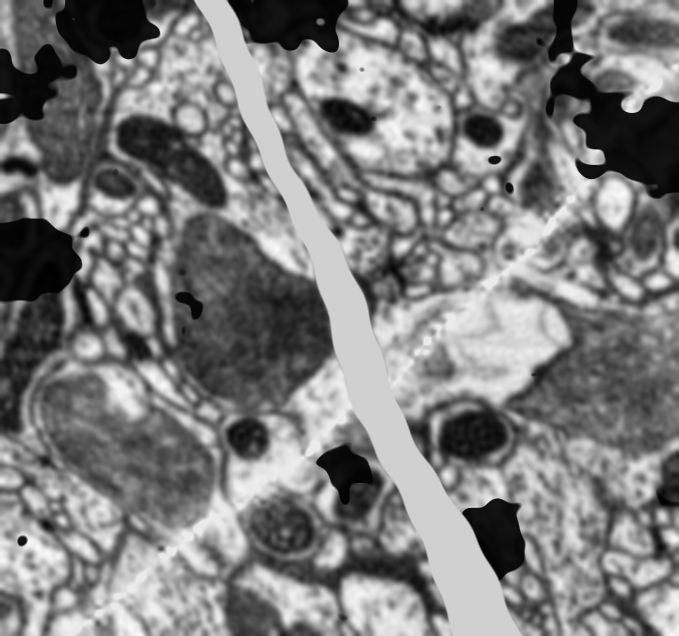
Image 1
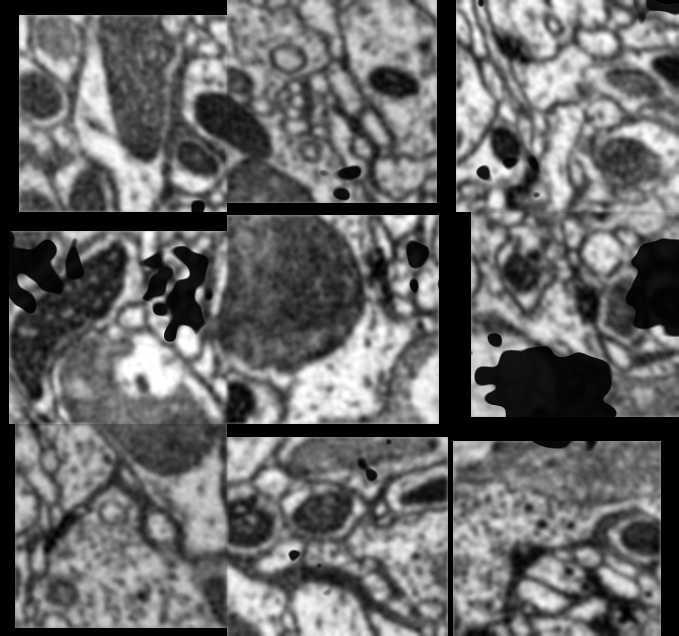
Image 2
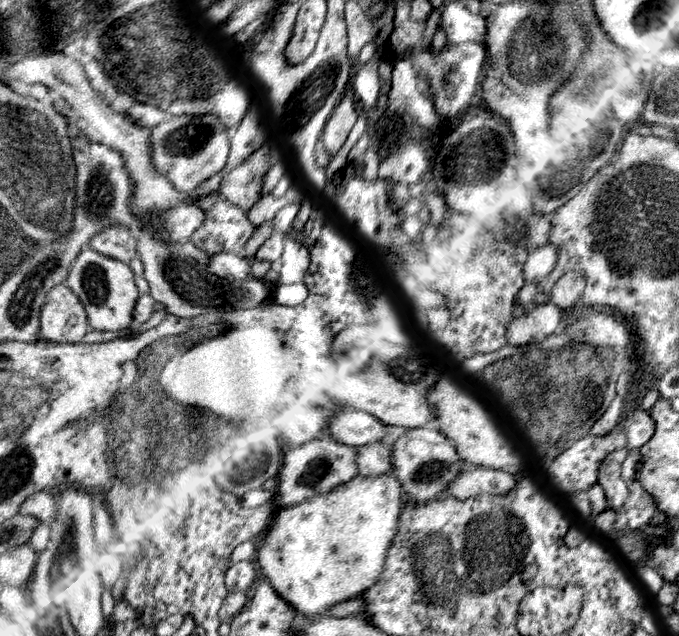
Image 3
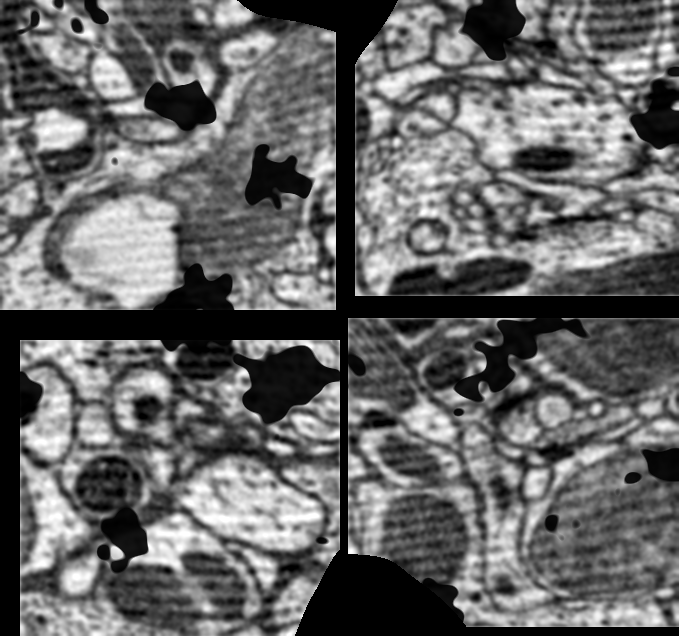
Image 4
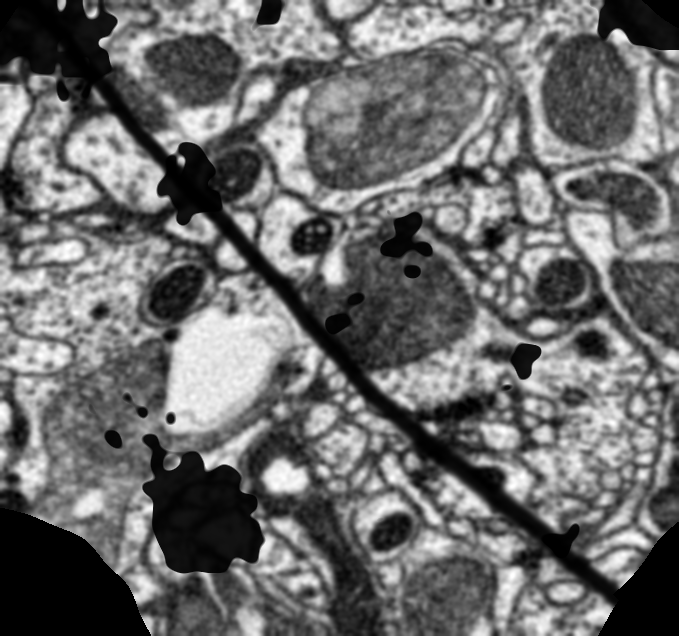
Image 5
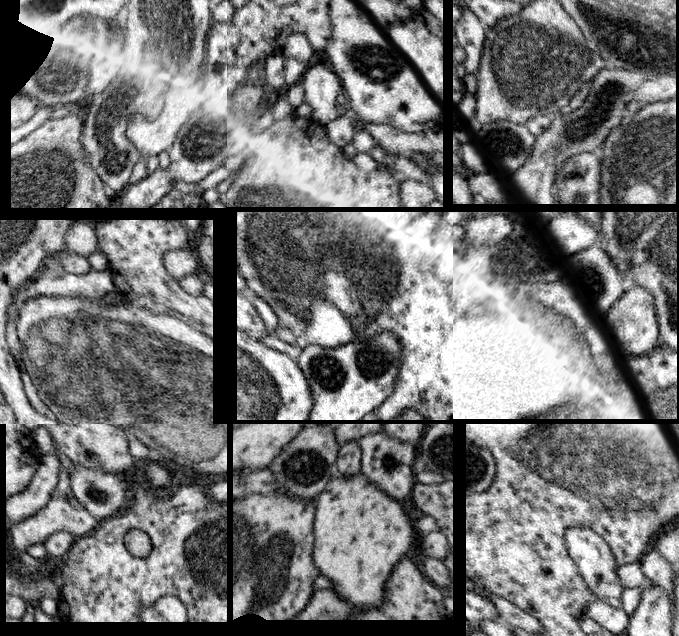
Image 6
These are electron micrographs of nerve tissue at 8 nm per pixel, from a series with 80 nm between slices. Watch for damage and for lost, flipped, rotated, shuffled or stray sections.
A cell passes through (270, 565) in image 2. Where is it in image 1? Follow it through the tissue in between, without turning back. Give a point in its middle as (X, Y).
(332, 558)

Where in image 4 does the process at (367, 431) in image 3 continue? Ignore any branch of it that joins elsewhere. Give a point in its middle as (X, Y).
(94, 428)

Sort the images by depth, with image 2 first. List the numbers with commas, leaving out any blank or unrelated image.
2, 1, 4, 5, 6, 3

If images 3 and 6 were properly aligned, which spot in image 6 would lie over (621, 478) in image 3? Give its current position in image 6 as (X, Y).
(43, 451)

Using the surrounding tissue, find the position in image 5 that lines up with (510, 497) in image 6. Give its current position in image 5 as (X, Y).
(124, 320)

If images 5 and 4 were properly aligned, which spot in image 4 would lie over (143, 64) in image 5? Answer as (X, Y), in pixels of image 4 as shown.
(198, 608)

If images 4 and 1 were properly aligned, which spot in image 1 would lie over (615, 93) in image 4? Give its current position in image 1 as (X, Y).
(453, 95)

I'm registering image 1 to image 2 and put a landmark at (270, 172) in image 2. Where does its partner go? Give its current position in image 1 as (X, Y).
(227, 224)

